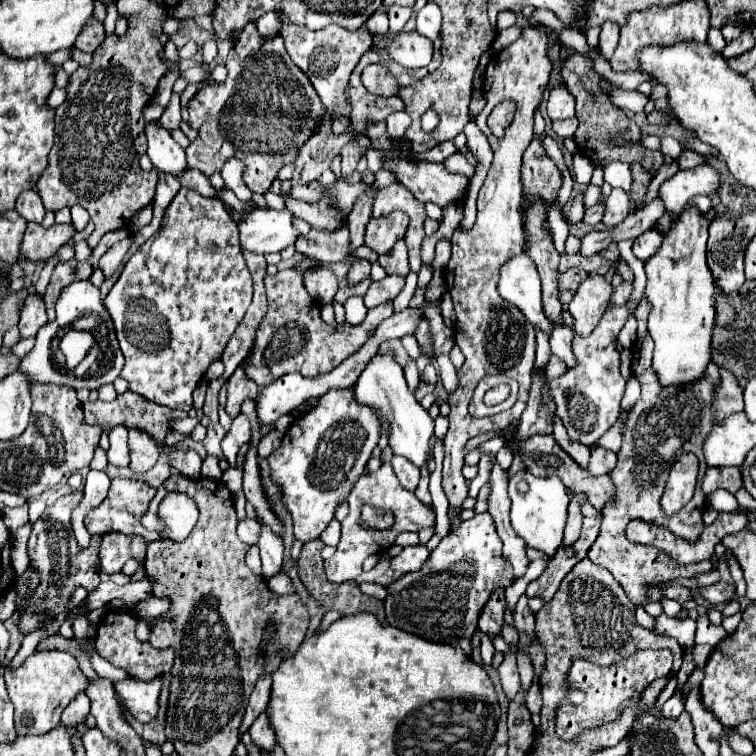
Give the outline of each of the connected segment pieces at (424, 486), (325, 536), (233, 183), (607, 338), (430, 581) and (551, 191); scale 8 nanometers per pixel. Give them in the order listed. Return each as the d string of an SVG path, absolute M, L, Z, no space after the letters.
M433 435L430 440L430 456L427 461L423 464L423 468L421 468L421 480L419 480L419 486L417 486L417 490L415 490L415 496L417 496L417 498L421 498L421 500L423 500L423 502L427 502L427 504L431 504L431 494L429 494L428 462L433 459L433 448L435 442L436 439Z
M333 520L333 522L327 526L327 530L323 530L321 540L323 540L325 544L329 544L329 546L335 546L335 544L339 542L339 534L341 534L341 522L339 522L339 520Z
M231 156L231 158L225 162L223 170L221 170L221 176L223 176L223 180L225 180L225 186L231 188L239 200L251 198L251 190L247 188L245 180L243 180L245 170L247 170L245 162L239 160L239 158L235 158L235 156Z
M631 240L619 242L621 256L627 260L627 264L633 268L635 287L628 302L620 307L607 308L597 328L587 334L575 334L573 336L573 354L577 360L575 368L567 368L567 372L559 378L547 378L549 394L557 406L557 416L563 420L567 434L571 440L581 444L595 444L617 420L619 416L619 402L625 394L625 378L621 376L621 354L617 350L617 334L623 328L625 320L634 314L637 305L644 295L645 270L643 262L633 256L631 252Z
M483 512L465 520L457 532L451 532L429 554L427 574L421 570L403 574L387 588L385 614L387 622L405 632L417 634L433 642L455 644L471 654L471 636L477 618L489 594L499 586L511 584L511 566L501 556L501 542L495 534L491 514Z
M545 132L541 136L535 134L523 154L523 198L527 200L539 194L549 204L557 196L563 180L555 162L547 156L543 148L545 136Z

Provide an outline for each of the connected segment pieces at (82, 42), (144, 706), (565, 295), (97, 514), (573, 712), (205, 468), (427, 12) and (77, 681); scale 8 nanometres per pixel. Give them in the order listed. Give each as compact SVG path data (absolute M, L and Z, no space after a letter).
M91 18L91 26L87 26L87 30L83 30L83 34L79 34L75 48L83 50L83 52L95 52L103 40L105 40L105 28L101 22L97 22L95 18Z
M157 676L153 680L137 680L129 678L115 684L115 690L119 692L119 698L123 700L123 706L143 724L157 718L159 710L159 692L161 692L163 676Z
M573 266L565 272L559 272L559 278L557 278L557 286L559 286L559 302L563 306L569 306L569 302L573 300L579 284L587 278L587 272L579 266Z
M115 478L111 482L111 488L109 488L109 494L107 498L95 508L91 510L87 516L85 516L85 526L89 530L89 534L107 534L107 532L133 532L133 534L139 534L143 536L147 542L151 540L157 540L157 532L147 532L143 526L141 526L141 516L145 514L151 498L155 496L155 488L147 486L143 480L123 480L123 478Z
M639 650L635 656L621 660L617 666L597 666L587 660L575 660L567 672L567 686L573 690L581 690L585 694L585 700L579 706L561 702L555 714L557 736L563 740L571 740L585 728L595 728L605 722L611 722L623 712L623 708L629 702L633 702L631 696L637 698L647 684L651 684L655 678L667 676L669 670L671 670L671 656L665 654L663 650Z
M212 455L206 456L201 467L201 474L203 478L221 479L222 471L219 468L217 457Z
M427 2L427 6L423 10L417 12L417 32L425 38L431 38L431 42L435 42L435 38L441 32L441 10Z
M47 650L35 652L15 670L5 672L9 700L15 706L15 730L17 736L29 734L45 734L59 724L59 716L63 708L81 692L87 690L89 678L81 672L79 662L69 652Z

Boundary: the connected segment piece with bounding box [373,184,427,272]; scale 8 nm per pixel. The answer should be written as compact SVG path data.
M391 184L387 188L375 190L375 204L373 204L373 218L379 214L391 214L395 210L407 212L411 218L411 246L409 248L409 266L413 272L419 272L421 268L421 242L425 238L423 222L425 222L425 210L419 200L413 198L413 194L403 188L401 184Z

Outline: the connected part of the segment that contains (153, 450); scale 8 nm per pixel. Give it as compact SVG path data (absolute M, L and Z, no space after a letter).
M129 434L129 468L135 474L145 474L159 458L159 448L145 434Z

